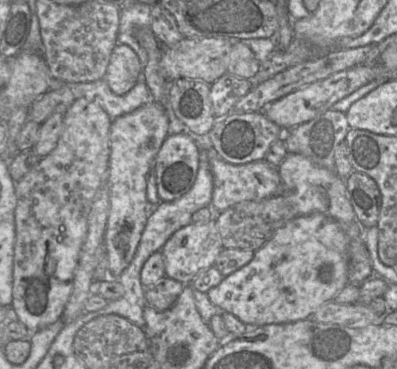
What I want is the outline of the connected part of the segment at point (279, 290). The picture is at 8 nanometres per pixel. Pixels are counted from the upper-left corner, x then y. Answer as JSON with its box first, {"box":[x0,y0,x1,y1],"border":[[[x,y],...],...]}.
{"box":[207,212,349,328],"border":[[[319,212],[296,216],[256,250],[253,259],[247,265],[225,277],[219,285],[211,288],[207,295],[220,312],[233,314],[248,328],[309,319],[320,306],[334,300],[334,297],[349,284],[349,244],[346,232],[329,216]]]}

